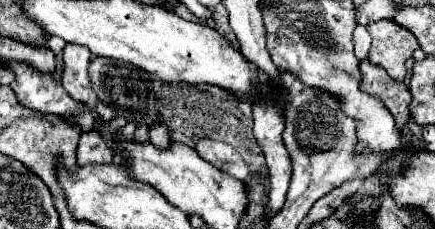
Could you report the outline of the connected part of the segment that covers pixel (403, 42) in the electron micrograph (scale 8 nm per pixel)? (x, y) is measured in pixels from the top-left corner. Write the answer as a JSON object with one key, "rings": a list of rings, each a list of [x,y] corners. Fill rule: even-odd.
{"rings":[[[383,20],[383,23],[367,24],[367,30],[373,36],[369,60],[383,66],[391,78],[403,82],[403,64],[407,58],[411,58],[411,52],[419,48],[419,44],[403,26],[390,23],[390,20]]]}

